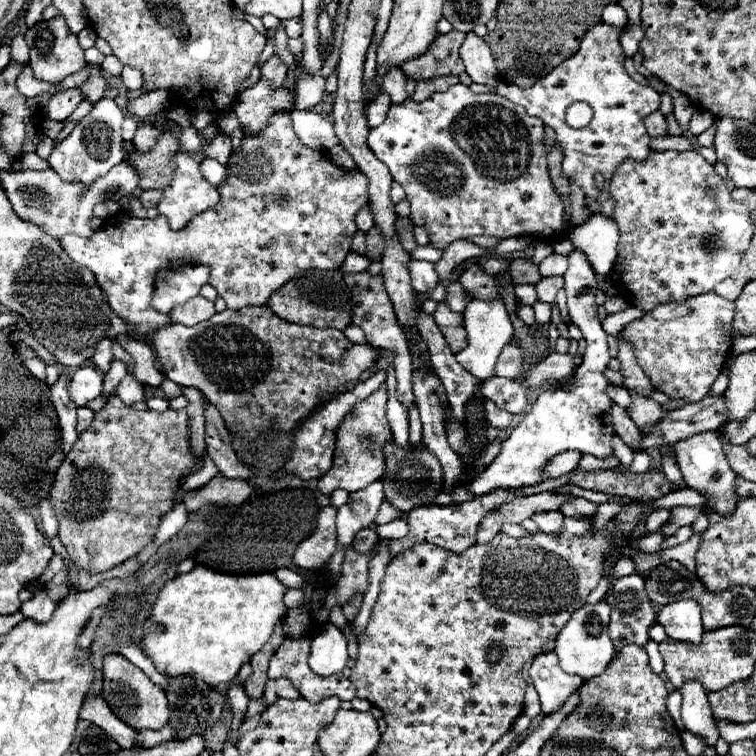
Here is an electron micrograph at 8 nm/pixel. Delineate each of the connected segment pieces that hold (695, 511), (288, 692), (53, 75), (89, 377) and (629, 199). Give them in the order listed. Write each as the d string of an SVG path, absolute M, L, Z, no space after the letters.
M674 507L672 509L672 515L670 515L670 523L660 527L662 533L666 535L674 535L678 527L682 525L690 525L692 521L696 521L698 515L704 513L704 507L688 507L688 509L682 509L682 507Z
M268 679L266 681L266 689L264 689L264 699L268 703L276 701L278 697L286 697L286 699L296 699L300 697L300 693L290 685L288 679Z
M56 15L50 21L40 21L40 25L34 25L26 31L26 43L30 47L30 67L34 69L34 77L40 81L60 83L68 75L80 71L84 61L84 49L78 45L78 37L68 29L66 19L62 15Z
M80 367L74 375L72 375L72 381L70 381L70 399L78 405L78 407L84 407L88 401L96 399L102 395L102 373L96 369L96 367Z
M654 151L644 161L632 161L632 159L622 161L620 169L616 169L616 173L610 179L610 195L614 199L614 221L620 227L618 257L616 257L616 263L614 263L612 273L610 273L612 285L616 287L618 295L628 305L640 307L644 313L650 313L662 301L686 301L688 297L714 291L714 287L718 283L722 283L724 279L728 279L734 273L734 269L738 267L740 257L748 249L748 243L750 243L752 233L754 233L754 225L752 225L752 217L750 217L748 207L744 203L732 199L730 189L726 187L726 181L714 171L714 167L698 151L684 151L684 153L678 153L678 151Z

